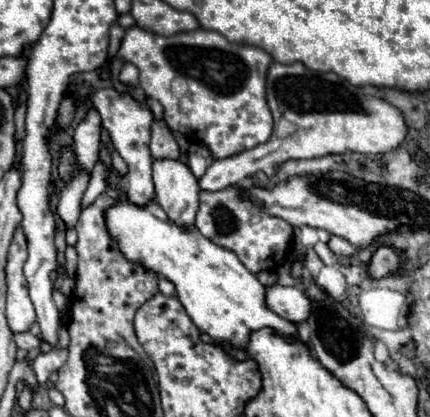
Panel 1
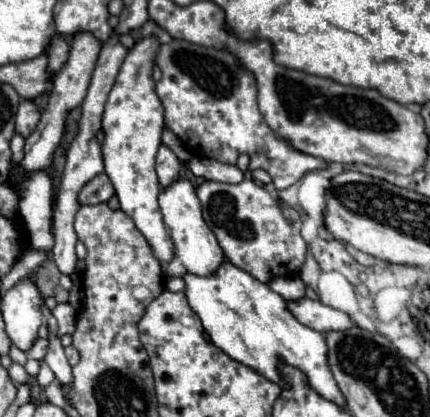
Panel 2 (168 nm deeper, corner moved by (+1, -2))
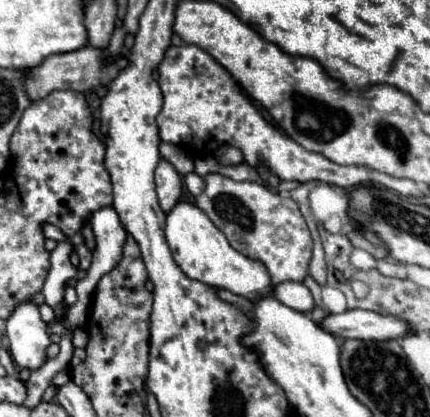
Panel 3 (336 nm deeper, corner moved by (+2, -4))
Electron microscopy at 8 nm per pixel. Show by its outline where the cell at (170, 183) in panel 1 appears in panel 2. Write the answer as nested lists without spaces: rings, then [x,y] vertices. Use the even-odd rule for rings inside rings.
[[[178,178],[178,182],[172,182],[170,186],[166,186],[166,190],[160,190],[158,204],[160,204],[162,216],[164,216],[164,224],[170,230],[170,236],[174,240],[174,258],[172,258],[172,262],[164,264],[164,276],[178,278],[188,272],[200,274],[200,276],[212,274],[218,268],[218,264],[224,260],[224,254],[216,242],[212,230],[206,226],[206,222],[202,218],[200,202],[198,202],[196,188],[192,186],[192,182],[186,178]]]

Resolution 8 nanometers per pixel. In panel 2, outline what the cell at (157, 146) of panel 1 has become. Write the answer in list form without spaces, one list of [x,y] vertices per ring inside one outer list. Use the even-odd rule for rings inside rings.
[[[164,144],[158,148],[158,154],[156,154],[156,172],[158,172],[158,180],[160,180],[162,188],[166,188],[170,182],[174,182],[180,172],[180,160]]]

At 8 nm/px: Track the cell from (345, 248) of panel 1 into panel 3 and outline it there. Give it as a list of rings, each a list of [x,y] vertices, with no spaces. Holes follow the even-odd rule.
[[[379,260],[377,262],[377,270],[383,274],[383,276],[395,276],[395,278],[407,278],[407,270],[405,266],[399,262],[391,262],[391,260]]]

